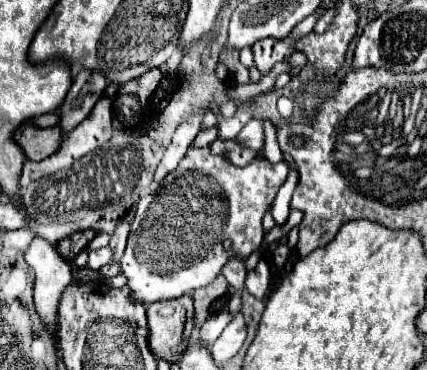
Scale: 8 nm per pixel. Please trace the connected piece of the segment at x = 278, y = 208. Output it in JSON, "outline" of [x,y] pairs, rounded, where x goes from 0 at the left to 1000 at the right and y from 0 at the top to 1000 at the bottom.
{"outline":[[[677,446],[677,473],[672,473],[667,495],[658,500],[658,511],[653,511],[653,522],[649,522],[649,532],[644,532],[639,554],[635,554],[635,581],[639,581],[649,608],[663,608],[672,597],[677,543],[681,543],[686,516],[696,511],[696,500],[700,500],[700,462],[696,462],[696,451]]]}

